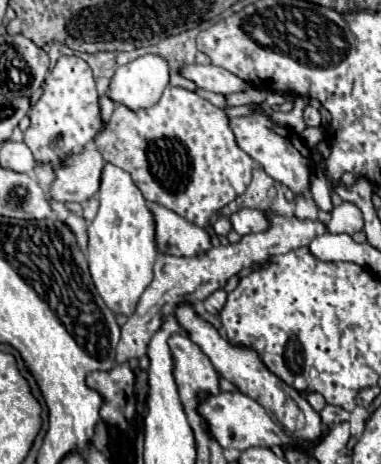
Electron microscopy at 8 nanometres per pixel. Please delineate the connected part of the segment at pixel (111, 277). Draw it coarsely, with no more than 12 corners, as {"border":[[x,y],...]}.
{"border":[[103,168],[91,278],[129,316],[153,280],[155,218],[131,176]]}

